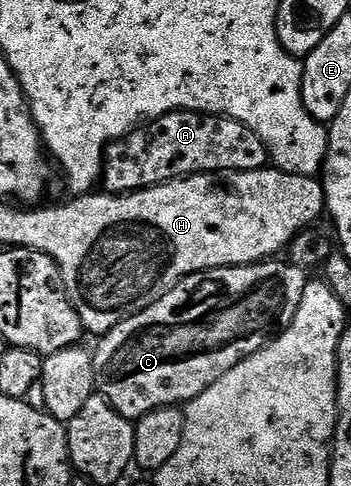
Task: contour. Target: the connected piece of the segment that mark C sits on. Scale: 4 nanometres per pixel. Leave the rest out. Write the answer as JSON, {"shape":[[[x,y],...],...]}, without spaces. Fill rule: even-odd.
{"shape":[[[281,261],[248,263],[242,267],[216,267],[214,271],[201,271],[198,275],[188,275],[186,279],[179,280],[166,295],[159,297],[159,301],[155,301],[155,305],[151,305],[140,311],[138,315],[133,315],[127,321],[115,325],[115,329],[111,329],[106,335],[100,336],[98,343],[101,344],[98,345],[97,351],[92,352],[93,386],[96,394],[106,399],[123,418],[136,421],[142,419],[147,413],[158,411],[164,407],[187,405],[192,399],[199,397],[199,393],[208,391],[211,387],[216,387],[219,377],[223,377],[223,373],[227,373],[235,365],[245,362],[247,357],[251,357],[254,353],[260,351],[266,343],[270,342],[278,329],[293,322],[293,310],[297,307],[303,279],[297,276],[295,268],[285,268],[283,264],[277,262]]]}

